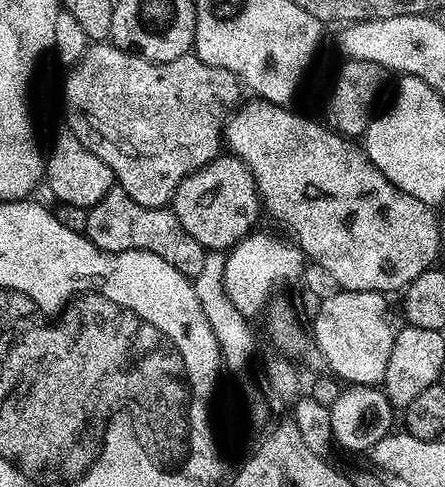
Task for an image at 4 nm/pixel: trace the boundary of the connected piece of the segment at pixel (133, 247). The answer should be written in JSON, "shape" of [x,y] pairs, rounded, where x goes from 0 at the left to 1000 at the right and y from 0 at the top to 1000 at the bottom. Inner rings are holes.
{"shape":[[[254,382],[249,390],[211,425],[198,427],[196,470],[187,480],[234,515],[328,515],[348,520],[348,528],[366,528],[375,544],[393,544],[402,561],[436,575],[454,559],[465,509],[447,503],[411,462],[402,462],[402,446],[378,425],[333,425],[312,421],[312,413],[294,413],[274,384]]]}

